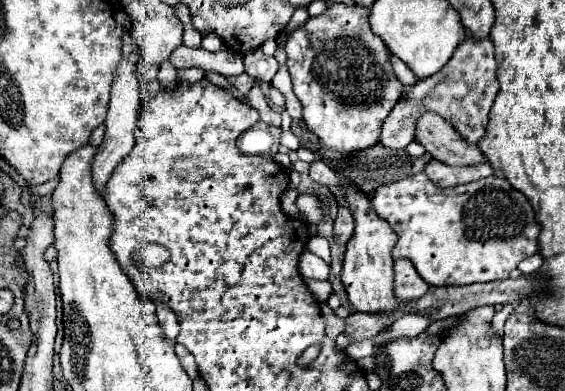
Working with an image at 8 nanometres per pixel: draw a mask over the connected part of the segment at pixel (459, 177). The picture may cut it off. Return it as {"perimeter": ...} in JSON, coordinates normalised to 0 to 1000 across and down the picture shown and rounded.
{"perimeter":[[[761,409],[750,430],[754,450],[772,465],[772,476],[807,476],[821,465],[842,465],[857,450],[871,450],[871,425],[864,414],[842,425],[789,425],[775,409]]]}

